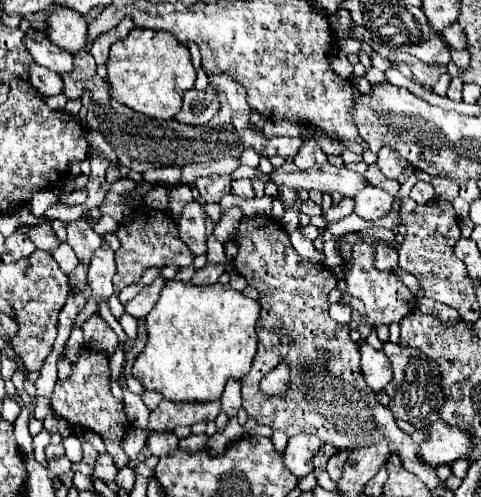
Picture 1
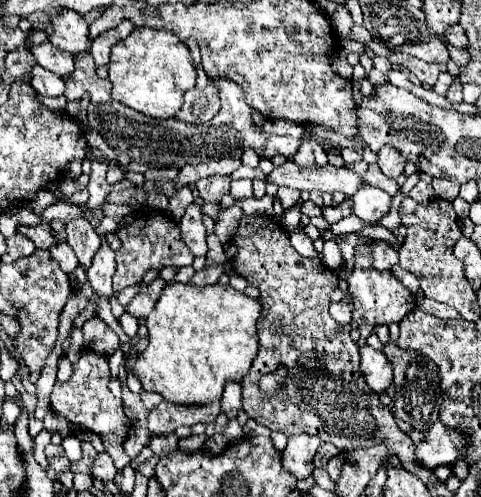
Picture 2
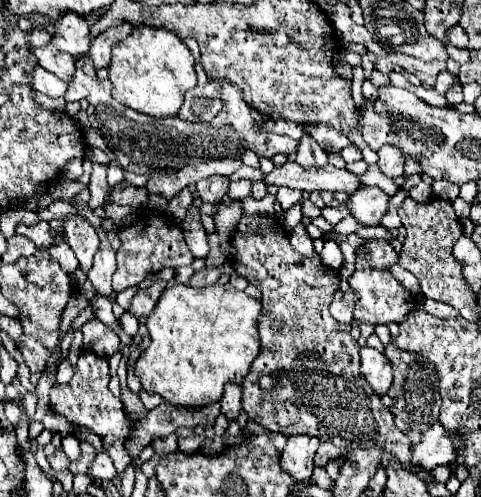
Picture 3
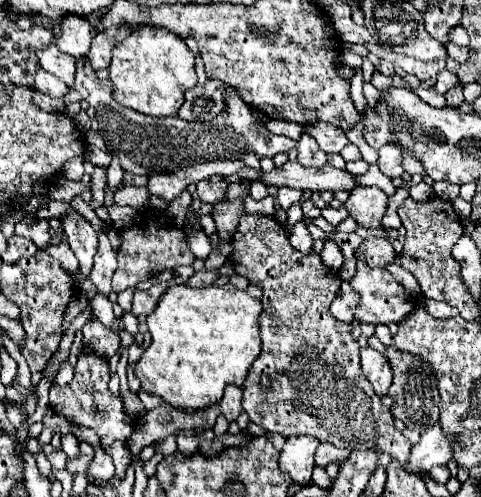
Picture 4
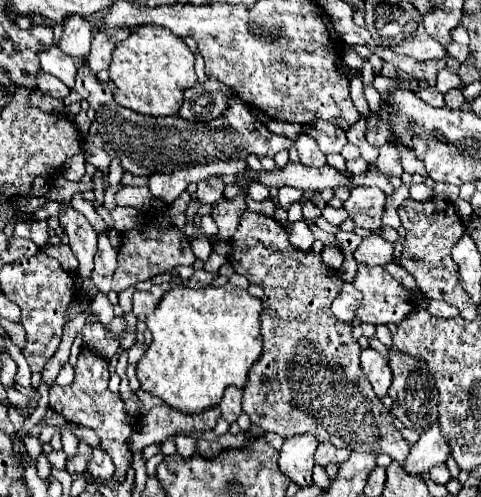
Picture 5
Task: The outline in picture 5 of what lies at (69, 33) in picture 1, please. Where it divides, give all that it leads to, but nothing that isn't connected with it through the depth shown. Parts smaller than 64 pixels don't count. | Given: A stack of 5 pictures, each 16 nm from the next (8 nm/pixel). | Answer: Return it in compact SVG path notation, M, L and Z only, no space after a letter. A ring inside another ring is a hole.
M70 16L64 22L64 36L60 38L58 46L68 56L74 56L74 58L82 60L90 52L92 38L94 38L92 24L86 18L82 18L82 16Z

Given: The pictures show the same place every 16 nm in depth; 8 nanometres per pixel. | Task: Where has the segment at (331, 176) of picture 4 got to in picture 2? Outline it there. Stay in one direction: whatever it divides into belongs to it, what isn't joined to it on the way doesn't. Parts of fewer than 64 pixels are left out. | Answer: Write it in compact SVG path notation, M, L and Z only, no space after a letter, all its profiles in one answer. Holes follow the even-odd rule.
M290 160L280 168L274 168L266 176L266 182L306 192L344 192L346 196L352 196L356 188L364 186L360 176L348 168L334 168L330 164L322 168L300 168Z

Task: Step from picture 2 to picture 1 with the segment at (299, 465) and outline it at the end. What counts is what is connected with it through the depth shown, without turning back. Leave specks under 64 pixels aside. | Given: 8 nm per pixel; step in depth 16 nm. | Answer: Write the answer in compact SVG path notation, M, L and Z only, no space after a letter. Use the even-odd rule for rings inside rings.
M298 434L298 436L288 438L288 446L284 450L284 466L298 480L306 478L314 470L312 458L320 446L322 446L322 440L310 434Z

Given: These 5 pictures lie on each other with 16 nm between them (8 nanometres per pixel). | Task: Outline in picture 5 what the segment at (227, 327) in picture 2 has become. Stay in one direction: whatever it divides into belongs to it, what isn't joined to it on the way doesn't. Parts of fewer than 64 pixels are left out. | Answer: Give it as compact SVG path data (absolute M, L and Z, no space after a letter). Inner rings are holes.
M232 284L200 290L172 286L146 320L154 340L138 362L142 388L186 414L200 414L216 406L228 386L244 388L252 364L262 354L260 312L262 300Z

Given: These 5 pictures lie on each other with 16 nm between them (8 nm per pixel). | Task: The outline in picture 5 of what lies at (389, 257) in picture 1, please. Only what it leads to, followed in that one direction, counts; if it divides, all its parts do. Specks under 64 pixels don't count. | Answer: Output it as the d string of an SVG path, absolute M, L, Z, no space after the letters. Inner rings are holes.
M366 236L362 238L360 246L354 250L354 258L360 264L368 266L384 266L386 262L392 262L394 248L380 236Z

